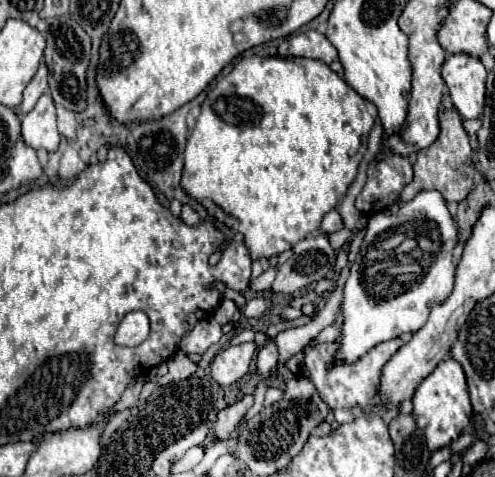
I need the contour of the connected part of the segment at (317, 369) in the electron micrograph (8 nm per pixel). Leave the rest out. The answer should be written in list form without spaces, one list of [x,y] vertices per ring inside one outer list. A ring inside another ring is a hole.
[[[398,337],[398,339],[392,339],[392,341],[384,341],[376,347],[372,347],[364,357],[360,357],[360,361],[348,365],[336,365],[330,373],[326,371],[326,363],[328,359],[332,357],[336,345],[330,343],[330,345],[314,345],[308,353],[306,353],[306,361],[304,361],[304,367],[302,367],[302,373],[306,377],[310,377],[316,385],[316,389],[320,389],[320,395],[328,401],[328,405],[332,409],[336,407],[354,407],[354,405],[360,405],[360,407],[368,407],[378,391],[378,379],[380,379],[380,371],[382,367],[386,365],[386,361],[404,345],[404,341]]]

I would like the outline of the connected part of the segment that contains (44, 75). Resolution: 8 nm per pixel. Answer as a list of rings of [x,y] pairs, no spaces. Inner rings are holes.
[[[40,63],[40,69],[36,73],[36,77],[28,83],[28,87],[24,89],[24,99],[20,103],[20,113],[26,115],[34,109],[36,101],[48,91],[48,69],[44,63]]]

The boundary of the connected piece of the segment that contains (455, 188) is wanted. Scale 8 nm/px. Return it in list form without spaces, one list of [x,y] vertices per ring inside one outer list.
[[[444,93],[442,97],[442,105],[440,105],[440,135],[438,139],[428,147],[422,149],[416,155],[416,163],[414,163],[414,181],[408,183],[404,187],[404,191],[400,193],[400,203],[408,203],[412,201],[412,197],[416,197],[416,193],[420,191],[440,191],[442,197],[446,201],[464,201],[466,195],[472,191],[474,187],[474,179],[476,179],[476,167],[474,167],[474,155],[472,155],[472,147],[470,147],[470,139],[466,129],[462,127],[462,117],[456,111],[452,97],[448,93]]]

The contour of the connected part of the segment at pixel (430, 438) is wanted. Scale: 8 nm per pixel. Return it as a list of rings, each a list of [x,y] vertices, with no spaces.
[[[446,357],[434,369],[434,373],[428,375],[418,385],[418,389],[416,389],[414,397],[412,397],[412,403],[414,403],[416,425],[424,431],[428,449],[430,451],[438,451],[442,447],[448,447],[470,425],[470,415],[472,415],[472,403],[470,403],[468,385],[466,385],[466,377],[464,377],[462,365],[456,359]]]

